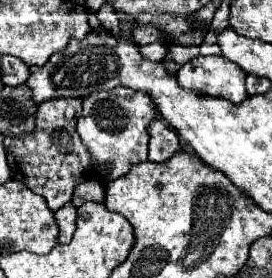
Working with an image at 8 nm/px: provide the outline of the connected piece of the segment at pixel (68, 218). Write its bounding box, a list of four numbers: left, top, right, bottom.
[55,202,77,244]

